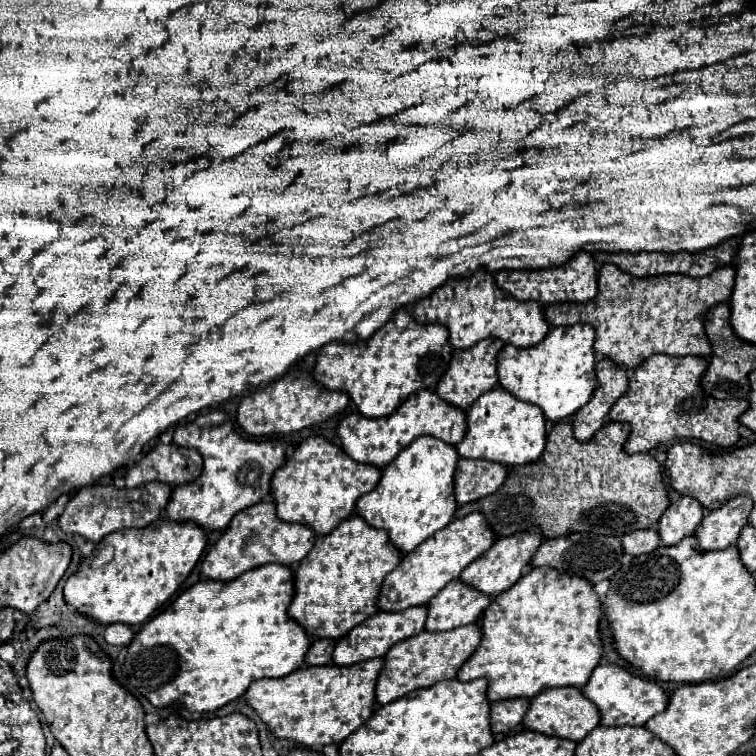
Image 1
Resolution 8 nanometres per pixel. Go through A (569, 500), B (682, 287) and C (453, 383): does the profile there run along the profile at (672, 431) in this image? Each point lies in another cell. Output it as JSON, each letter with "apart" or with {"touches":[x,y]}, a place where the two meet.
{"A":{"touches":[627,437]},"B":{"touches":[671,355]},"C":"apart"}

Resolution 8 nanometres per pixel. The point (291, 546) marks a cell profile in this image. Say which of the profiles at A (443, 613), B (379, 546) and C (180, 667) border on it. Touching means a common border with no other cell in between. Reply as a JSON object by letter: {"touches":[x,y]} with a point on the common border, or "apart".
{"A":"apart","B":{"touches":[307,553]},"C":{"touches":[250,569]}}

